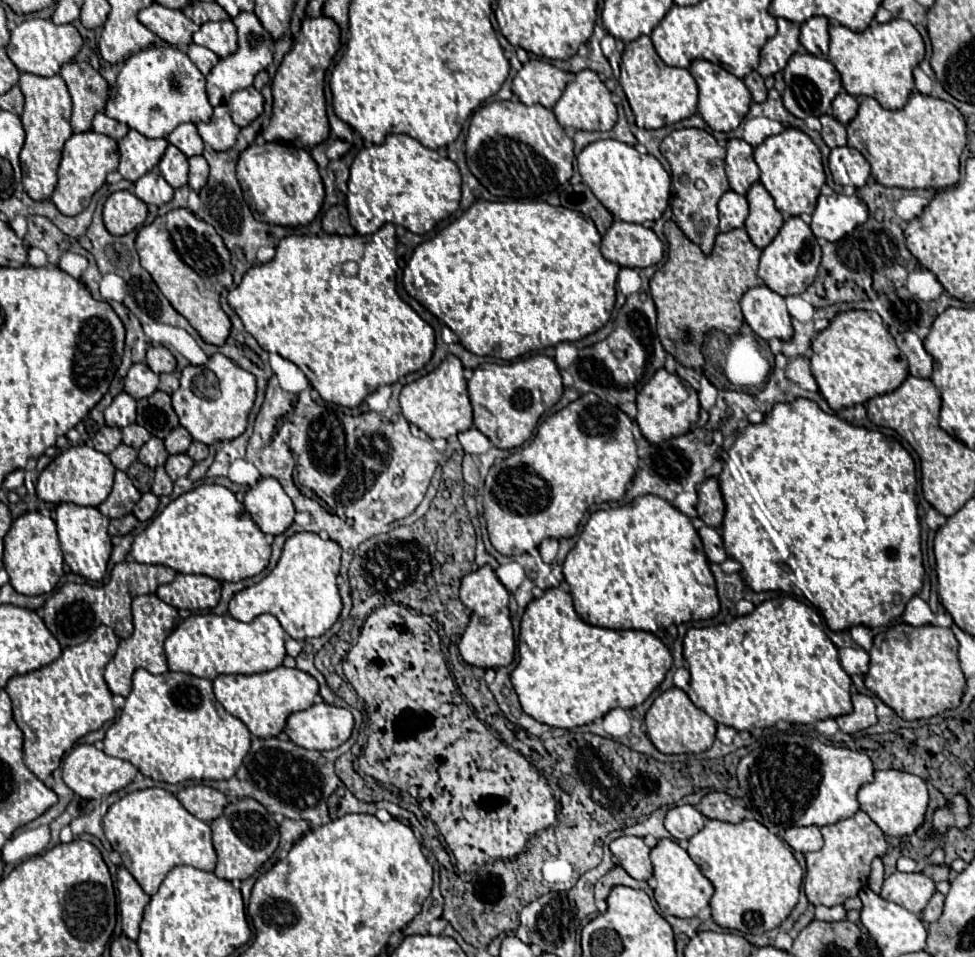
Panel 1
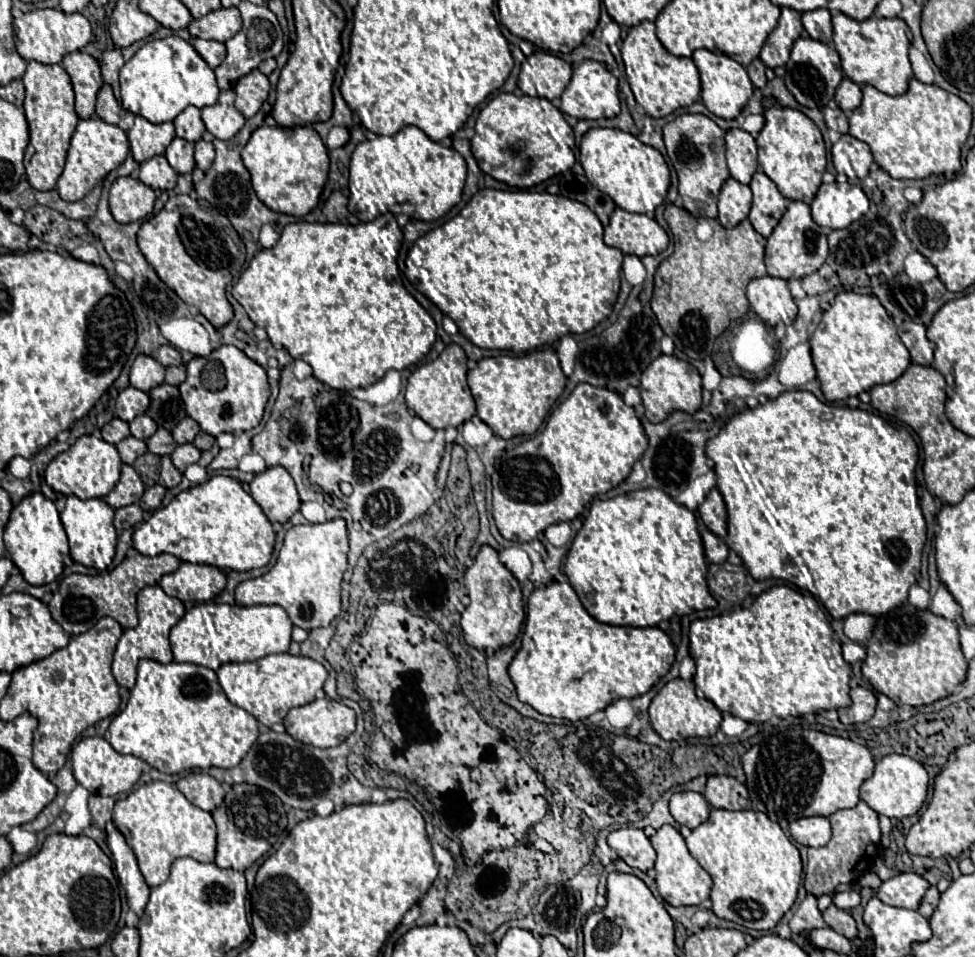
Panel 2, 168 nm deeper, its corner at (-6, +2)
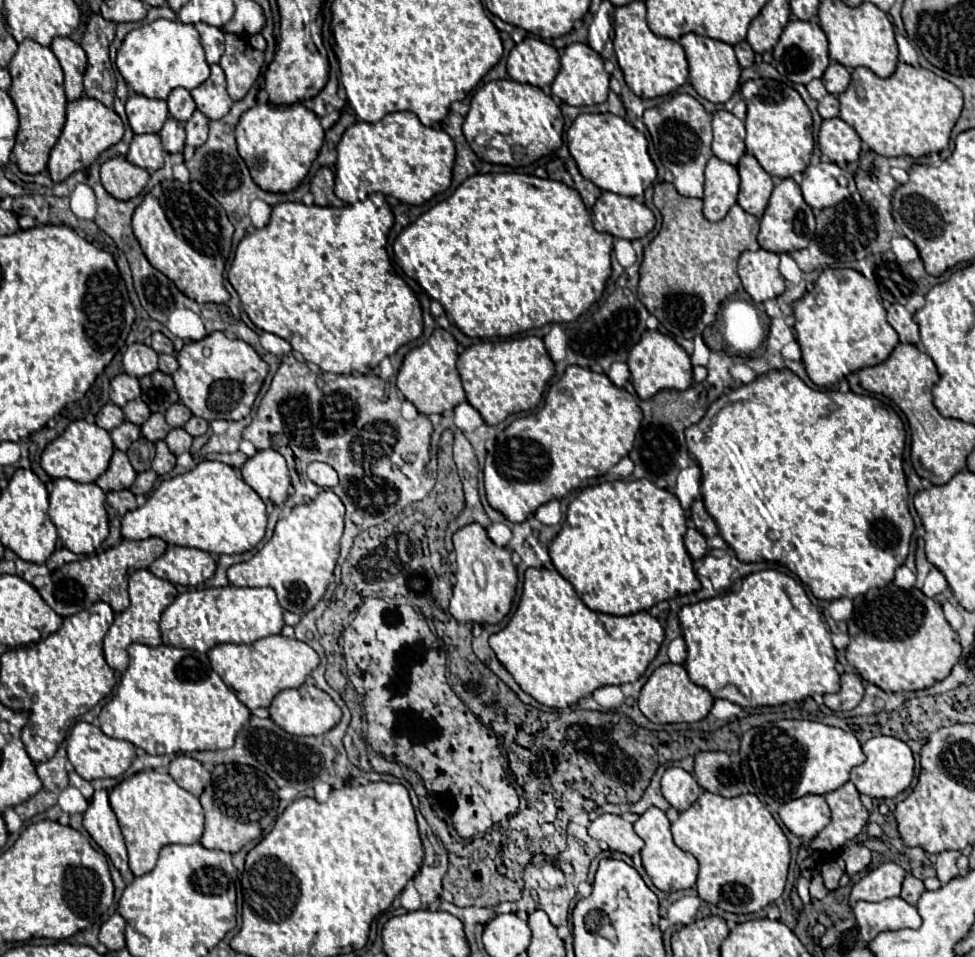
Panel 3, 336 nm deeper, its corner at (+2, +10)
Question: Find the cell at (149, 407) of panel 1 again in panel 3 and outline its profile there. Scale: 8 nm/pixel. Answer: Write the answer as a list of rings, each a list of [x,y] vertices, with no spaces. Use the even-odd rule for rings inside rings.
[[[154,371],[140,379],[142,385],[142,401],[154,413],[166,413],[166,409],[178,401],[178,393],[174,389],[174,381],[168,373]]]

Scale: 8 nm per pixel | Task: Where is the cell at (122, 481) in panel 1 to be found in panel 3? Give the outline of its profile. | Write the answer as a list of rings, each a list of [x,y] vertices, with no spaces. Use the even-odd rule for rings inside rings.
[[[116,449],[110,459],[108,469],[104,471],[104,475],[96,479],[96,485],[108,493],[108,491],[118,491],[118,489],[128,489],[134,483],[134,479],[136,479],[136,471],[132,469],[126,453]]]

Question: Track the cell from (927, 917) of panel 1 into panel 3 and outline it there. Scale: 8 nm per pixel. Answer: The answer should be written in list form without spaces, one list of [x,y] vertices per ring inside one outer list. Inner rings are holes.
[[[906,875],[904,877],[904,883],[902,883],[902,893],[900,893],[900,897],[904,899],[904,901],[908,901],[910,905],[916,905],[916,901],[920,899],[920,895],[924,893],[926,889],[924,889],[924,883],[920,881],[920,879],[916,879],[914,875]]]

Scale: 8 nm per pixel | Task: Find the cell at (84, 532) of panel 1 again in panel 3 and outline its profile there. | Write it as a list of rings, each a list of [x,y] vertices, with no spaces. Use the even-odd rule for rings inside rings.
[[[68,477],[52,481],[48,513],[66,549],[78,555],[92,555],[102,545],[102,541],[108,537],[108,515],[104,501],[106,493],[96,483],[76,483]]]

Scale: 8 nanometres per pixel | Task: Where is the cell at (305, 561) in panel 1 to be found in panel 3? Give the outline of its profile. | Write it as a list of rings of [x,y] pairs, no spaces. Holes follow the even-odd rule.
[[[330,489],[316,499],[286,511],[274,529],[272,539],[248,561],[228,569],[228,581],[236,587],[272,587],[280,605],[292,613],[308,613],[322,599],[336,567],[340,537],[344,531],[344,505]]]

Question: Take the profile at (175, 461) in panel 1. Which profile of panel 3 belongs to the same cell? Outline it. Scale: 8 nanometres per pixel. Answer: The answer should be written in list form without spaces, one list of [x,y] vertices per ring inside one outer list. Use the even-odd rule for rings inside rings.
[[[176,427],[176,429],[172,429],[172,431],[166,435],[166,445],[170,447],[170,451],[172,451],[174,455],[180,455],[180,453],[184,453],[184,451],[190,449],[190,445],[192,445],[192,435],[188,435],[182,427]]]

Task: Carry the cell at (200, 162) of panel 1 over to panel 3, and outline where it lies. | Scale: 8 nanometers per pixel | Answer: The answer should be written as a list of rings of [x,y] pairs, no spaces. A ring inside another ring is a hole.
[[[198,109],[186,121],[186,143],[192,147],[200,147],[208,137],[208,117]]]

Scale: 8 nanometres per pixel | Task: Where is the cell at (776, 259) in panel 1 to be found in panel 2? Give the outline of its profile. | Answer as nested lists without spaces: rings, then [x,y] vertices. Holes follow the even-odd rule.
[[[790,201],[786,213],[782,215],[780,223],[768,237],[766,245],[766,269],[770,277],[780,279],[802,279],[806,275],[812,275],[812,271],[818,271],[822,263],[828,257],[828,243],[826,233],[820,225],[814,223],[810,215],[810,205],[804,201]]]

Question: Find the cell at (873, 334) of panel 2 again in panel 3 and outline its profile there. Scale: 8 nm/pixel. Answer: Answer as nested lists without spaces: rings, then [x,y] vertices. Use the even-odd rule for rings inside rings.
[[[824,269],[814,283],[812,291],[808,291],[802,299],[792,303],[792,311],[796,317],[796,341],[802,349],[802,361],[810,381],[818,387],[828,387],[838,383],[850,373],[856,373],[864,367],[882,363],[898,345],[898,333],[886,321],[886,310],[878,298],[879,287],[876,283],[864,279],[854,269]]]

